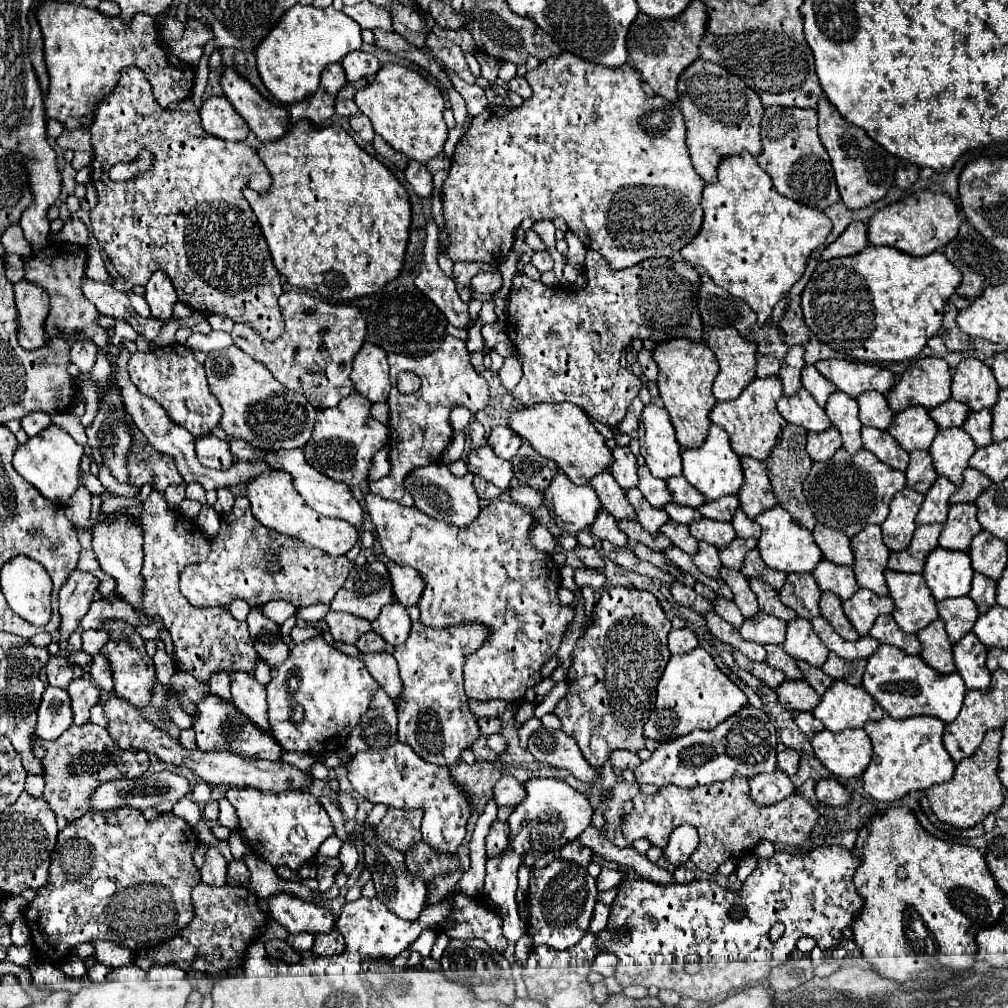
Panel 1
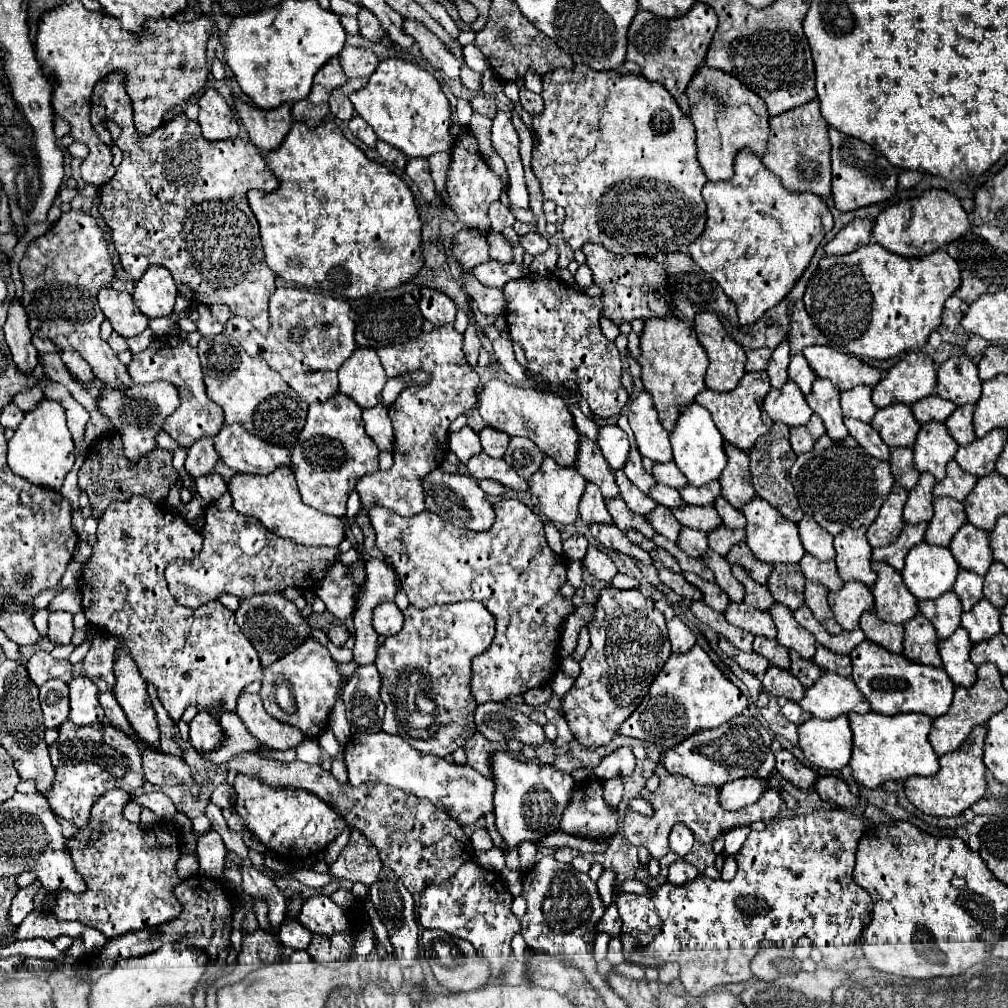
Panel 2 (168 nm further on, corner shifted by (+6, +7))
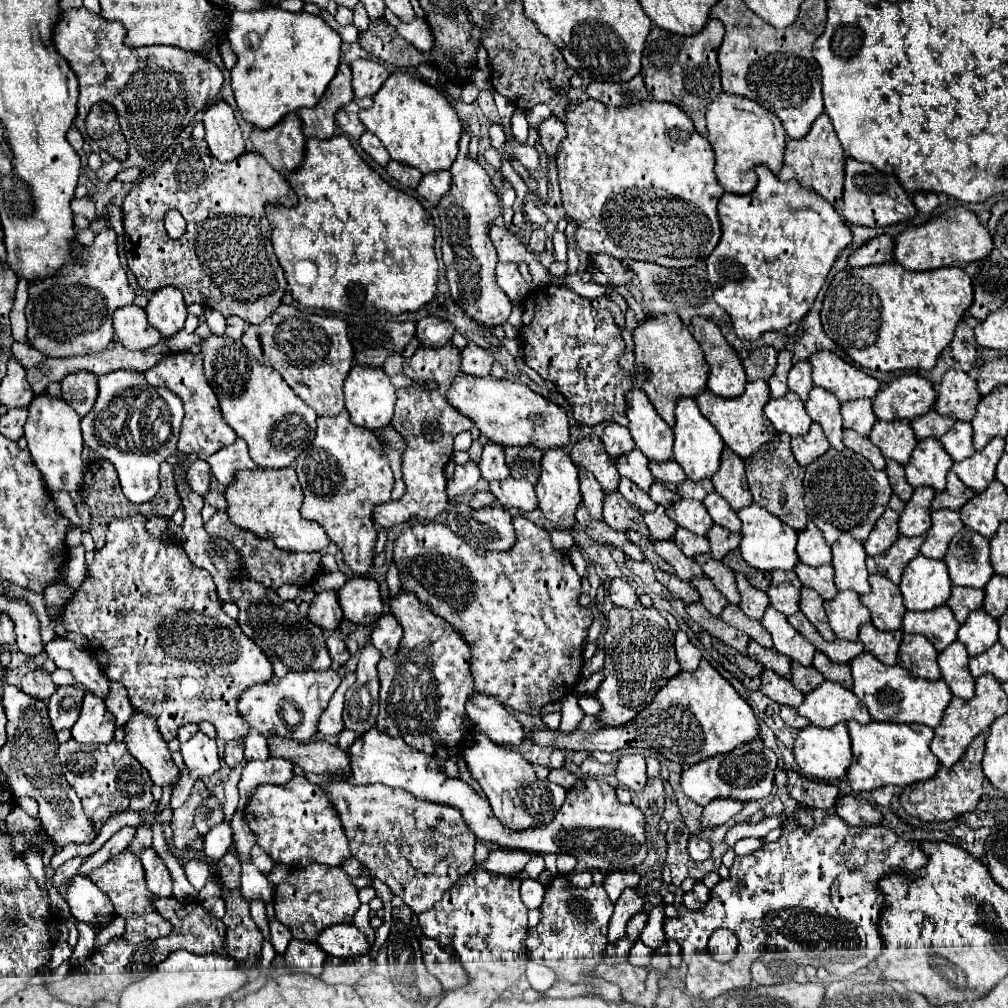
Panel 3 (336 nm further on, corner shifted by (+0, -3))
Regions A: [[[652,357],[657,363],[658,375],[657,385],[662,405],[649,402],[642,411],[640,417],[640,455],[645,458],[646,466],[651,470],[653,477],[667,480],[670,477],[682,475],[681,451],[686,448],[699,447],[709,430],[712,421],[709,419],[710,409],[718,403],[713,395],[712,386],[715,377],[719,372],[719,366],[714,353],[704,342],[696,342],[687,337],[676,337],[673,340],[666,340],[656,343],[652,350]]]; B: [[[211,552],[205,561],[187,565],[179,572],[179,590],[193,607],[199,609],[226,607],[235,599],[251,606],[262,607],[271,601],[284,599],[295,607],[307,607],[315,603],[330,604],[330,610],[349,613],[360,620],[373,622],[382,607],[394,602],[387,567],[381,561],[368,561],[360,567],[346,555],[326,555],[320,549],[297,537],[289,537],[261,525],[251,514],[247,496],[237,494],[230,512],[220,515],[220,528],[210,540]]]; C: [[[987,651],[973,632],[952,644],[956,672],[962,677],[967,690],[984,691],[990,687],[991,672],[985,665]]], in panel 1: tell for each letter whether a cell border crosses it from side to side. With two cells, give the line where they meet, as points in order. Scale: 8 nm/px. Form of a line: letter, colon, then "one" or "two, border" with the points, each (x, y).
A: two, border (662, 404), (668, 413), (675, 434), (675, 440), (682, 448)
B: two, border (354, 565), (342, 584), (330, 603)
C: one

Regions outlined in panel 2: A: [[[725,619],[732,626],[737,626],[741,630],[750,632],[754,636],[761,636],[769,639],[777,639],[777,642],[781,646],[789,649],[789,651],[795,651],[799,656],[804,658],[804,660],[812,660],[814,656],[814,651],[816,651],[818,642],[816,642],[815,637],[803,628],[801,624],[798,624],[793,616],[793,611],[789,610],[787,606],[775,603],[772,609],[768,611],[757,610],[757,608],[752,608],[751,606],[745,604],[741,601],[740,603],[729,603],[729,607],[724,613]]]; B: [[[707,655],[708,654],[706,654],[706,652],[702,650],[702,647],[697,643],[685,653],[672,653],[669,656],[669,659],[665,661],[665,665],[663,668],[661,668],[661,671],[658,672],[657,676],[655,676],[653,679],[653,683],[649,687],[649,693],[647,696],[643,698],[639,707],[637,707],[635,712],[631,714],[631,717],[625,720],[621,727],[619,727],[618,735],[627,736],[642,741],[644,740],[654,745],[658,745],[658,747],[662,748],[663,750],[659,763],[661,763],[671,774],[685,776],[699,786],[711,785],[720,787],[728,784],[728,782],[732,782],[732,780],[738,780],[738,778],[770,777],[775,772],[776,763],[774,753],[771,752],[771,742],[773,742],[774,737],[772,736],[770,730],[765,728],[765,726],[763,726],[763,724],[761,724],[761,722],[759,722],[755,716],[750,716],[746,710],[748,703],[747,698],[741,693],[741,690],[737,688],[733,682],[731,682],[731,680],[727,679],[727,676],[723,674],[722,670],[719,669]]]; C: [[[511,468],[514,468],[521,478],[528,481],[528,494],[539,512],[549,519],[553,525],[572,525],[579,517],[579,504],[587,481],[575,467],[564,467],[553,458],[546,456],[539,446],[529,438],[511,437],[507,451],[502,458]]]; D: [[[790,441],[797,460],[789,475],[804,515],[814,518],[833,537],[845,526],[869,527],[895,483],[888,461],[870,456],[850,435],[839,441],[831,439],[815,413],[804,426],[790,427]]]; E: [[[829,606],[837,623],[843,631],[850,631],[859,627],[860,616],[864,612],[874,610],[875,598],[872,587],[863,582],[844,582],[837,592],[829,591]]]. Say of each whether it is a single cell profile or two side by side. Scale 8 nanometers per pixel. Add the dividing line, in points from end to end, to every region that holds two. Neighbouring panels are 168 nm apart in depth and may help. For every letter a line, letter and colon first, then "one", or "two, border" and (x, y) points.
A: two, border (768, 610), (776, 630), (776, 638)
B: two, border (745, 710), (730, 717), (716, 727), (696, 729), (682, 741), (663, 750)
C: two, border (546, 456), (542, 460), (540, 467), (528, 480)
D: two, border (825, 432), (808, 451), (797, 455)
E: one

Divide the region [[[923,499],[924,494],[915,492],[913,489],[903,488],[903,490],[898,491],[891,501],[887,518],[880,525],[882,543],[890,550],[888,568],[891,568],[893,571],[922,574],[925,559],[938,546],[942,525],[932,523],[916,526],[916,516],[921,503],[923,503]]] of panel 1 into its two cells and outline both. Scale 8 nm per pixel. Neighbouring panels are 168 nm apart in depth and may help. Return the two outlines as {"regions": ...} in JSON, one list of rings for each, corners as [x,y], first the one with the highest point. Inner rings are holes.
{"regions":[[[[903,488],[895,493],[887,518],[880,525],[882,543],[890,552],[903,551],[908,547],[916,529],[916,516],[923,503],[924,494]]],[[[932,523],[916,526],[908,547],[903,551],[890,552],[888,568],[904,573],[922,574],[925,559],[938,546],[942,525]]]]}

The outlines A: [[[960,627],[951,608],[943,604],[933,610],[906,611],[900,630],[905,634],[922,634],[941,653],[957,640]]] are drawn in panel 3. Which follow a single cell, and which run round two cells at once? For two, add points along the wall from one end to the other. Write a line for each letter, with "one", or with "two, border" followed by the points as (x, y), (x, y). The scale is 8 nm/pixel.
A: one

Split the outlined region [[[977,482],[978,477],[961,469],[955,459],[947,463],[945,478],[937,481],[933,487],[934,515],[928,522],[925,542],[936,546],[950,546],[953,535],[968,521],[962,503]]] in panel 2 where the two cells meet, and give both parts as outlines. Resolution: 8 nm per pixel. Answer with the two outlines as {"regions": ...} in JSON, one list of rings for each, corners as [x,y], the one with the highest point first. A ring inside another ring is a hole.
{"regions":[[[[953,459],[947,463],[945,478],[937,481],[932,494],[934,497],[953,498],[963,503],[977,482],[977,476],[965,472]]],[[[934,497],[934,515],[928,522],[924,541],[936,546],[948,547],[953,535],[966,524],[967,514],[962,502],[948,497]]]]}

